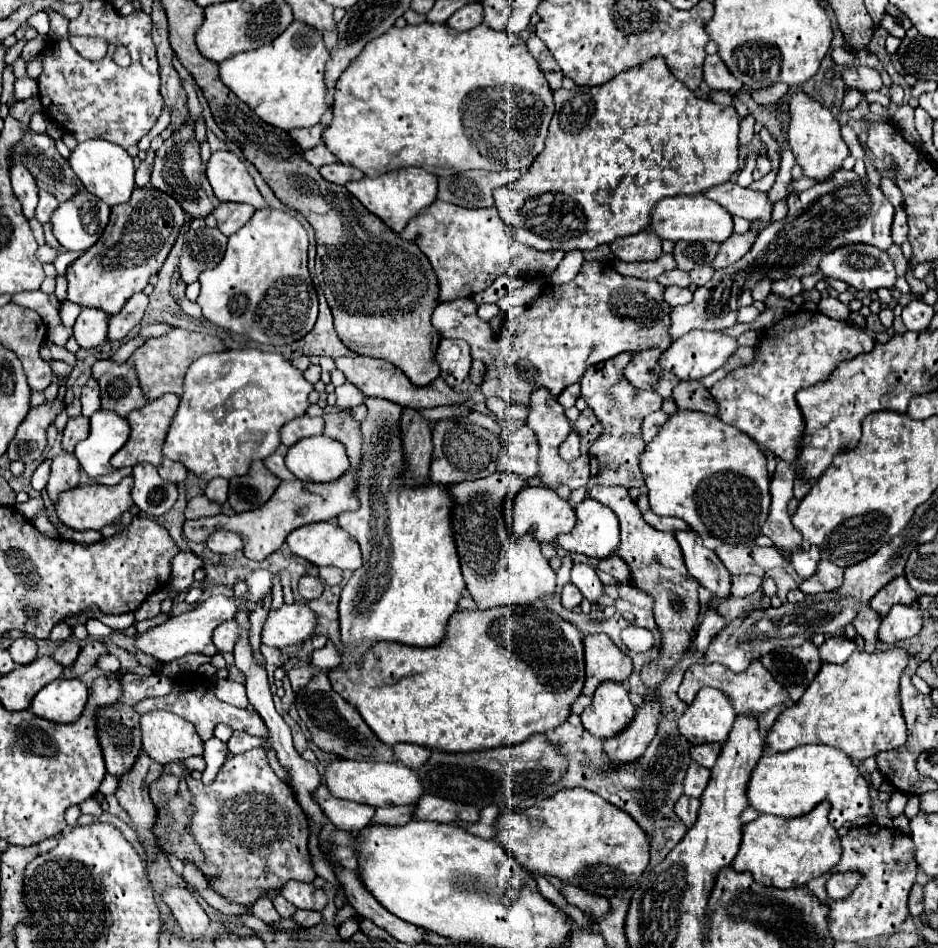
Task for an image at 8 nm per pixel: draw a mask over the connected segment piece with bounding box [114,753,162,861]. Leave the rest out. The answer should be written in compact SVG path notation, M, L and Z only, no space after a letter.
M142 753L138 757L138 763L134 763L134 771L130 771L126 779L122 779L122 783L114 793L118 803L130 815L134 823L134 831L138 833L140 847L144 849L144 855L150 861L156 859L160 849L152 833L156 821L156 807L148 797L148 787L154 779L160 777L160 773L162 773L162 765L154 763L146 753Z

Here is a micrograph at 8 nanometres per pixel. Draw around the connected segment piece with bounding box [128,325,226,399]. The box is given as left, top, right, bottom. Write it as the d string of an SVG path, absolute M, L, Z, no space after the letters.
M170 325L170 331L168 333L164 333L160 337L152 337L142 347L138 347L130 355L128 363L136 371L140 389L142 389L142 393L148 399L156 399L156 397L160 397L164 393L176 393L180 397L182 395L184 373L190 367L190 363L194 363L198 357L202 357L206 353L224 351L224 349L226 349L226 345L222 343L222 339L218 339L214 335L196 333L196 331L188 331L188 329Z

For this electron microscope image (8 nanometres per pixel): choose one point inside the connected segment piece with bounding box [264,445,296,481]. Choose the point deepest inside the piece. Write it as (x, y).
(275, 463)

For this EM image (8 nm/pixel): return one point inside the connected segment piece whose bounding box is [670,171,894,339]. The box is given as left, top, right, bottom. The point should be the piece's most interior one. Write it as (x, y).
(847, 209)

